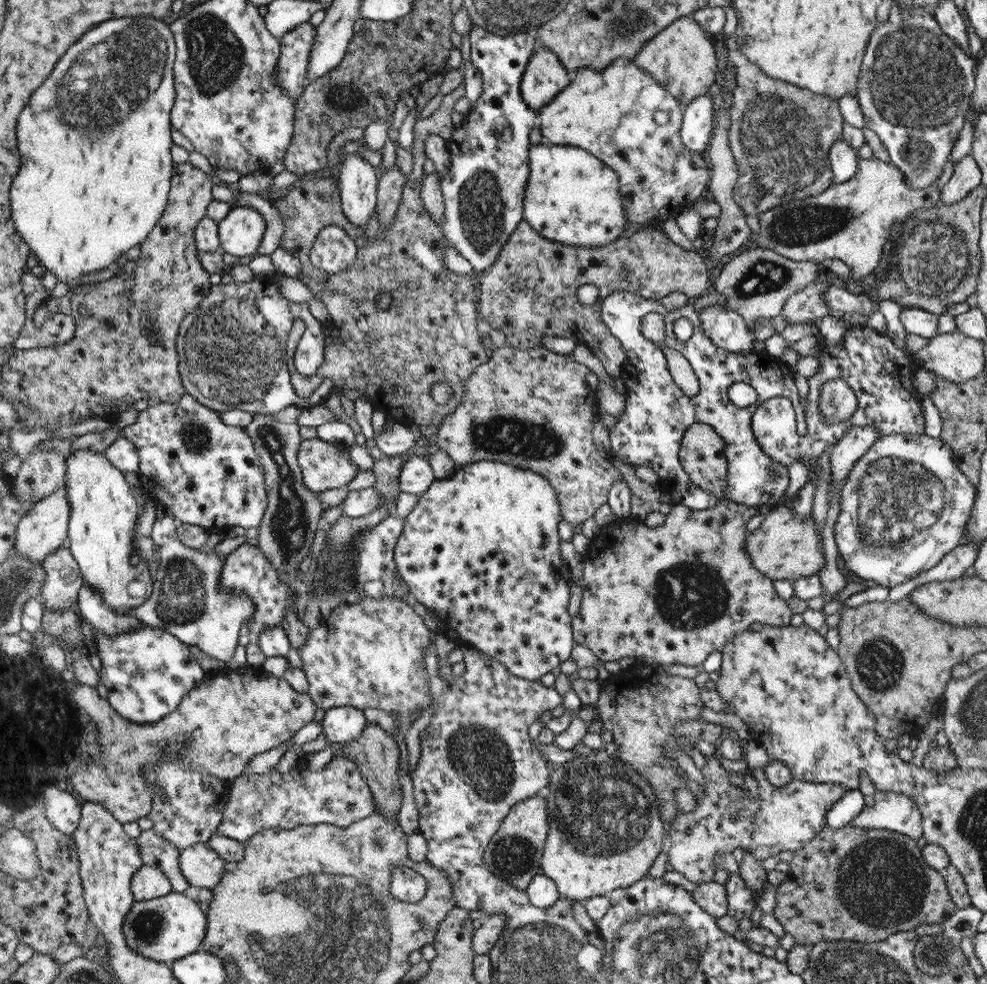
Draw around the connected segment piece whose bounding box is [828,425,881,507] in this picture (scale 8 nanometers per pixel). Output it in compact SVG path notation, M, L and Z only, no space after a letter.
M854 425L831 448L829 507L832 507L832 501L838 497L838 487L844 486L854 464L880 437L880 431L874 425Z

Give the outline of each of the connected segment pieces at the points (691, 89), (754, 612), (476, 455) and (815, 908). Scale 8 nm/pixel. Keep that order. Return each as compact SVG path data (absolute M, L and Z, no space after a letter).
M688 15L674 20L660 34L644 44L633 62L638 68L648 72L660 86L666 88L683 108L694 98L708 94L718 76L714 41L709 40L706 31Z
M724 498L716 503L716 506L706 510L692 510L682 504L673 505L667 514L662 526L650 528L642 521L626 519L619 524L602 527L590 542L590 548L582 555L584 562L582 581L582 607L580 613L572 618L572 632L577 644L588 647L602 662L619 661L621 658L646 657L660 665L685 664L696 666L702 664L712 652L721 652L723 646L733 639L736 634L748 631L754 627L770 625L784 627L790 625L792 617L791 609L786 601L781 600L780 595L774 590L774 581L764 576L752 565L750 555L746 553L746 524L759 514L759 507L751 507L746 504L736 504L734 501Z
M510 346L491 348L488 362L468 379L461 404L440 423L437 444L458 467L488 460L544 476L556 491L563 520L577 526L594 517L596 510L608 502L608 493L614 481L624 480L611 460L596 451L592 439L598 408L595 392L586 382L590 372L588 366L578 364L571 356L555 354L546 347L536 346L529 350Z
M824 827L824 831L820 832L811 842L808 842L803 848L795 852L796 856L790 860L790 868L785 874L786 879L783 884L780 884L776 889L776 906L774 906L774 916L780 924L782 924L785 932L794 936L795 943L806 946L814 946L823 941L840 941L846 940L848 942L879 942L886 940L888 936L894 933L901 933L906 931L914 931L916 926L920 924L940 924L946 918L950 918L952 913L957 908L952 900L950 893L947 890L943 873L931 868L924 860L921 849L918 848L917 842L904 834L897 834L891 831L876 831L871 828L850 827L844 828Z

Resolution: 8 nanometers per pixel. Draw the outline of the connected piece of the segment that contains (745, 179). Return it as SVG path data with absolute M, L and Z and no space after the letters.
M733 35L722 39L727 46L727 58L735 66L737 80L732 96L731 127L728 134L730 150L738 168L738 179L733 191L736 204L742 208L745 216L760 217L762 212L780 204L822 194L831 185L834 177L828 160L829 150L836 140L843 138L845 122L838 100L832 100L826 94L818 95L810 90L799 90L784 80L769 77L742 54Z

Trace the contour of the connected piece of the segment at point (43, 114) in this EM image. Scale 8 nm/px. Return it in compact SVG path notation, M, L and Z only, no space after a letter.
M134 15L122 18L115 18L104 21L99 25L88 29L84 35L62 56L55 65L51 76L45 79L40 87L32 92L31 100L23 108L19 116L15 135L18 140L20 160L22 166L18 168L18 174L12 180L10 186L10 210L16 231L27 241L28 247L36 255L38 264L44 264L46 270L56 275L58 282L66 282L69 288L82 284L82 276L88 272L112 266L112 262L134 248L136 244L142 244L148 238L152 230L155 230L156 223L162 218L167 210L168 192L170 192L170 178L172 178L172 158L170 158L170 146L172 140L172 124L170 124L170 110L176 98L174 88L173 64L175 62L176 45L174 35L168 26L154 15Z

